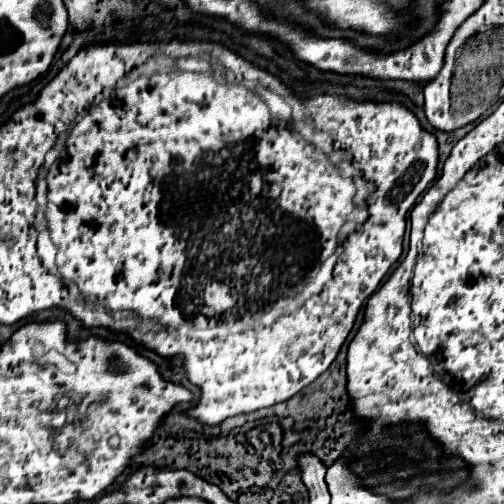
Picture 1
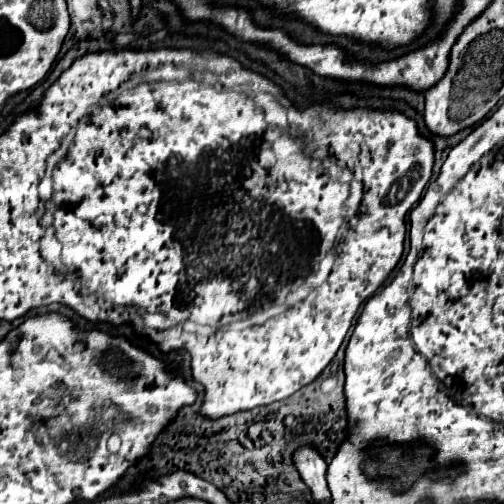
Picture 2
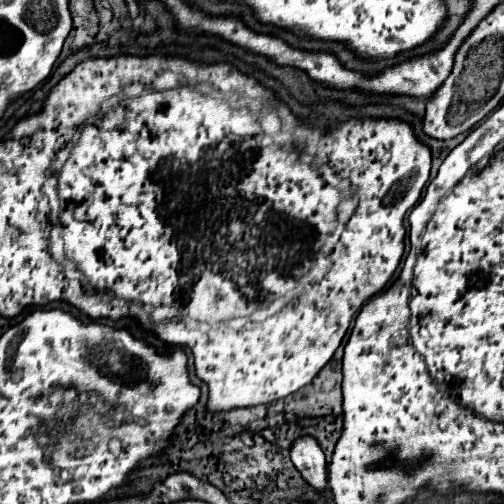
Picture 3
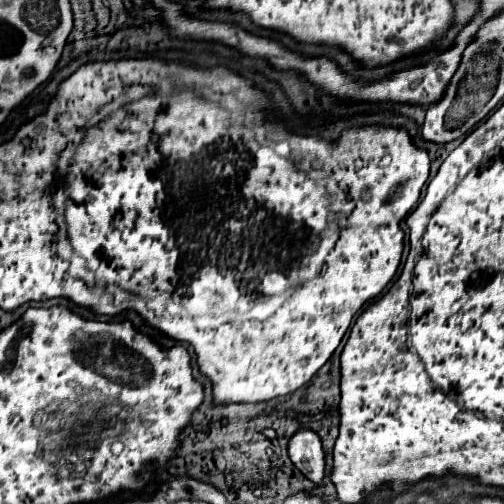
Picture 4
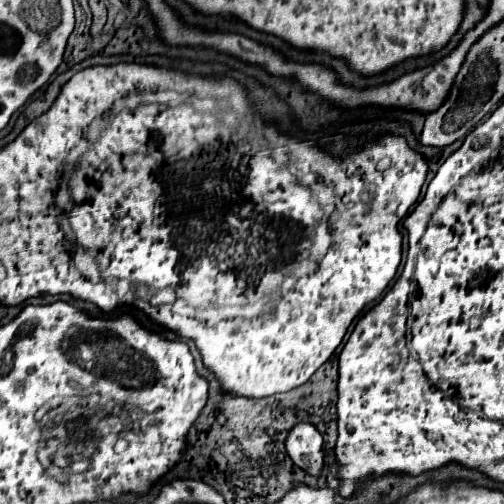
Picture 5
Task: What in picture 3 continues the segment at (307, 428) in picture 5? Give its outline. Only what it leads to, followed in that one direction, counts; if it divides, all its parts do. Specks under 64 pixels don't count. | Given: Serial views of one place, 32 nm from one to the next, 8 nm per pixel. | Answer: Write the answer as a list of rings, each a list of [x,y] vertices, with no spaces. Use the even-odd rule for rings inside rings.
[[[302,438],[296,448],[292,448],[292,462],[302,474],[302,478],[318,492],[324,494],[328,490],[326,484],[326,460],[316,440]]]

